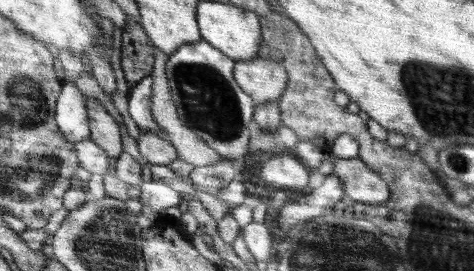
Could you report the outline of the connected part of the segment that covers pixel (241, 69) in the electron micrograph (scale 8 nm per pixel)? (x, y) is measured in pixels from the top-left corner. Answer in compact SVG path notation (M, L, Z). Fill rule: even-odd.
M260 57L236 60L233 76L242 91L252 98L254 107L278 102L288 81L287 71L280 63Z

